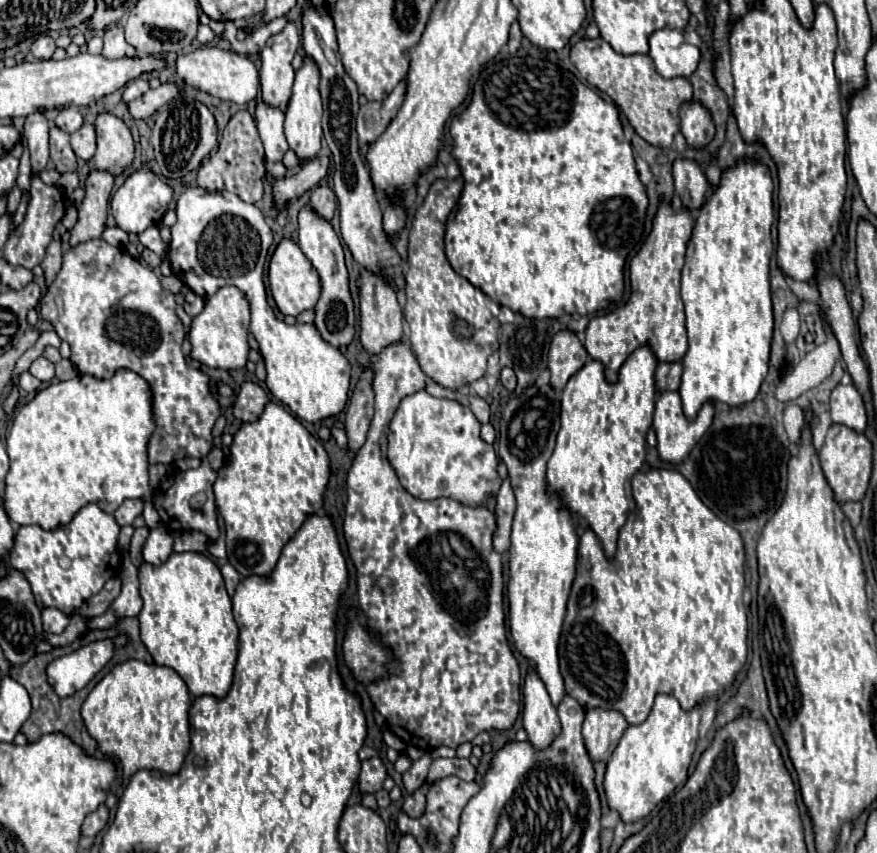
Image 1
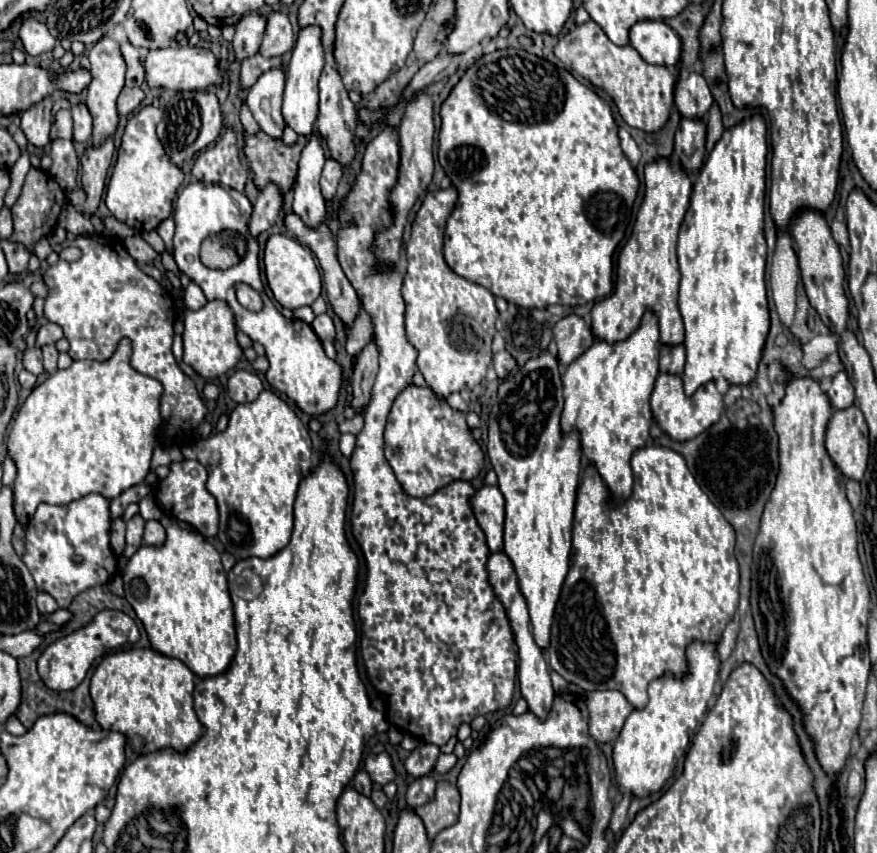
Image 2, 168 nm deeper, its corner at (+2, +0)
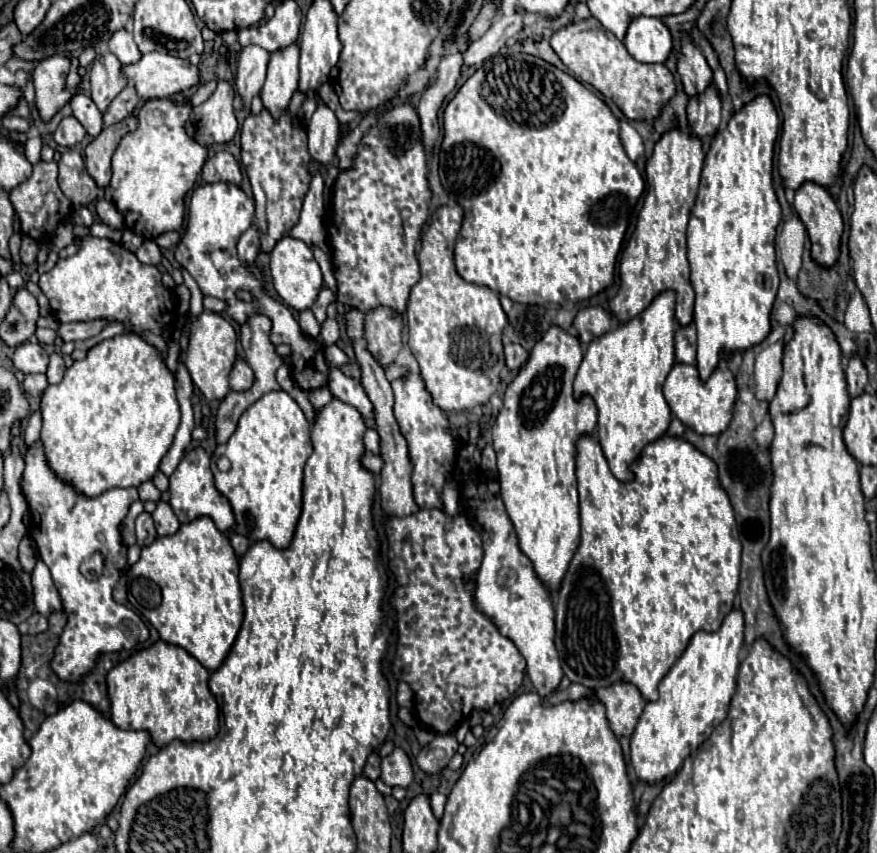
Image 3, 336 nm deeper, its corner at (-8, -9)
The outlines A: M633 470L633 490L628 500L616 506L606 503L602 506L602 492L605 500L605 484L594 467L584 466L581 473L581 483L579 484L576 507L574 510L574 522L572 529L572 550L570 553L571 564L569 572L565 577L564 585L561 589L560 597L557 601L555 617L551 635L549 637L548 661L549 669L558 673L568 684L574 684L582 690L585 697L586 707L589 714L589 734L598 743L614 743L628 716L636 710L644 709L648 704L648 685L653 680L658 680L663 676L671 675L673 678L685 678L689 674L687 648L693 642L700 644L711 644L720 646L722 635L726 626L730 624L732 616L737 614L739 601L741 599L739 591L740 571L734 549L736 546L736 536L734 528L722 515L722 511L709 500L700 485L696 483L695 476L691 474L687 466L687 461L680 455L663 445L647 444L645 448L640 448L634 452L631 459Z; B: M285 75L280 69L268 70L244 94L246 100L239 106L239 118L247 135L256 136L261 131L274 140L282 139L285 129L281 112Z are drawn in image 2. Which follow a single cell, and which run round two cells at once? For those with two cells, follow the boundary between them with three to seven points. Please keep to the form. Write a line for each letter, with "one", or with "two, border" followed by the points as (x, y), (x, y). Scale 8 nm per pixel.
A: two, border (584, 696), (590, 691), (616, 689), (635, 708)
B: two, border (243, 102), (252, 116), (261, 130)

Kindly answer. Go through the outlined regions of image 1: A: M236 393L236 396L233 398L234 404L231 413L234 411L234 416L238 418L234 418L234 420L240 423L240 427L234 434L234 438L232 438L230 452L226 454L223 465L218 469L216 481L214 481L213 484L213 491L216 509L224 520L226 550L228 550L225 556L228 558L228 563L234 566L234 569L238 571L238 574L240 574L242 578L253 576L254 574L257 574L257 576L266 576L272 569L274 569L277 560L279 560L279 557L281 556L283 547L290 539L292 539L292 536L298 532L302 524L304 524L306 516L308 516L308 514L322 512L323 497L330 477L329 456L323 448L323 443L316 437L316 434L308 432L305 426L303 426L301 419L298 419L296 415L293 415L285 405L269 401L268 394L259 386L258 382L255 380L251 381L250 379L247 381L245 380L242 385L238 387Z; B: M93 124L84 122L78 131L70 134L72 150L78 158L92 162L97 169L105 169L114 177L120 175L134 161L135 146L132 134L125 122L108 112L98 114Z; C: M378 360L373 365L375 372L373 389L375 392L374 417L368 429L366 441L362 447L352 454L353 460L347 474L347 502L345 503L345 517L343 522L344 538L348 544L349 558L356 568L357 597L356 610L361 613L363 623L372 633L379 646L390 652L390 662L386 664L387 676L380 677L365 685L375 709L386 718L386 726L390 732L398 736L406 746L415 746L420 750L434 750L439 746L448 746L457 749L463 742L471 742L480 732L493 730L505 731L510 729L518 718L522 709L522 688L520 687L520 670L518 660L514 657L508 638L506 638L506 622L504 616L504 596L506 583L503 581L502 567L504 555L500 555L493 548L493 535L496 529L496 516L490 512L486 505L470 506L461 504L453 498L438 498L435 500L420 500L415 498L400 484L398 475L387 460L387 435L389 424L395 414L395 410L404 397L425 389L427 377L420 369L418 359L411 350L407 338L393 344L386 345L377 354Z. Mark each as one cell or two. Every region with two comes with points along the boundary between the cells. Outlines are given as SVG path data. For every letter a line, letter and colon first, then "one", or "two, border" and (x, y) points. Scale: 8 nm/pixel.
A: two, border (268, 400), (254, 419), (240, 423)
B: two, border (94, 125), (96, 146), (90, 159), (91, 161)
C: one

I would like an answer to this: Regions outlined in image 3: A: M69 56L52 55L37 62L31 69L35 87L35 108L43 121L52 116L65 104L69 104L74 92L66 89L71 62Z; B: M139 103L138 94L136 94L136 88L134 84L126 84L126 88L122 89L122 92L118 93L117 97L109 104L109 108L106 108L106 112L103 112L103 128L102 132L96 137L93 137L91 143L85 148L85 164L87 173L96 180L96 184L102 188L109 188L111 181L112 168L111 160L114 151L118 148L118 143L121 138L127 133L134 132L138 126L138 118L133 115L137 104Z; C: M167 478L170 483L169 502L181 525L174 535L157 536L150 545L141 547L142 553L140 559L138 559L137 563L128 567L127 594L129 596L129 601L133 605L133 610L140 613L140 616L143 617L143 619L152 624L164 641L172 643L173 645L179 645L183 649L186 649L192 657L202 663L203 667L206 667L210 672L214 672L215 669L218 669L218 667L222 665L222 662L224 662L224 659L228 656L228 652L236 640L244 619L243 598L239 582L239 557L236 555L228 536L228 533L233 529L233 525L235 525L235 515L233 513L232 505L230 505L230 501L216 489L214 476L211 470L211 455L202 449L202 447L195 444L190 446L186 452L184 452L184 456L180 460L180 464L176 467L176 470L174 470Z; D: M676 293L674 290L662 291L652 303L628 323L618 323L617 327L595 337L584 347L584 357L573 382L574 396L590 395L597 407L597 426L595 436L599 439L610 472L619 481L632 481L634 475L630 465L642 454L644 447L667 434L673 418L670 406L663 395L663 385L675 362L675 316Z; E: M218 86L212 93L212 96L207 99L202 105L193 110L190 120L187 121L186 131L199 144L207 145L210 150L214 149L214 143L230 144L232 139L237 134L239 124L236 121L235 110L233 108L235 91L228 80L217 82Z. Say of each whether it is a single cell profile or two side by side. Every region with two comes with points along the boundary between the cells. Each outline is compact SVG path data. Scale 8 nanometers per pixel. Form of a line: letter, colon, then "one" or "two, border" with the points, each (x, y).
A: one
B: two, border (132, 115), (129, 114), (116, 123), (103, 126)
C: two, border (181, 524), (197, 516), (206, 515), (221, 530), (227, 533)
D: one
E: one

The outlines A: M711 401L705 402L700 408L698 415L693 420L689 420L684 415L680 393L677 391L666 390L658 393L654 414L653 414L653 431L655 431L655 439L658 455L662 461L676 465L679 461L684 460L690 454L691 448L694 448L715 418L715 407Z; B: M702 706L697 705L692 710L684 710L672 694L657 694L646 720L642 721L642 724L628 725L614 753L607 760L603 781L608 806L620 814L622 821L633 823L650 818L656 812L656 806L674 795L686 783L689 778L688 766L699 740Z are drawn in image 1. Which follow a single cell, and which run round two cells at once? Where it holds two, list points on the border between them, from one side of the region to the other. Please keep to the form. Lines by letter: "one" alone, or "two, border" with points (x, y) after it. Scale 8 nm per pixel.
A: one
B: one

